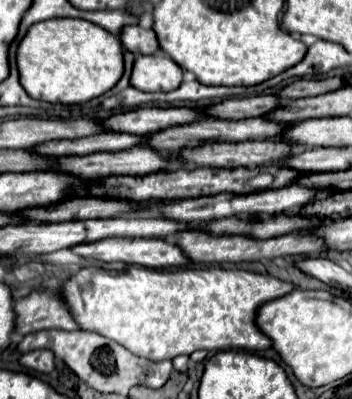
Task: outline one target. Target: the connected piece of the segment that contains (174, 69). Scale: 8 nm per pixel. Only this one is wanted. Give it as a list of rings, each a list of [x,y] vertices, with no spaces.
[[[162,53],[138,55],[132,67],[130,83],[144,91],[172,91],[180,87],[182,75],[182,67]]]

